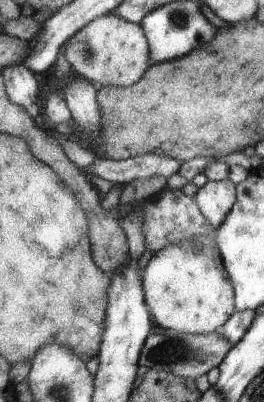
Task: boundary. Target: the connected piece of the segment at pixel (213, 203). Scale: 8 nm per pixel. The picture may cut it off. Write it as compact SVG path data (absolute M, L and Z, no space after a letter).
M228 178L218 180L218 182L208 180L198 188L195 197L215 230L222 224L222 220L226 220L226 214L236 202L236 185Z

